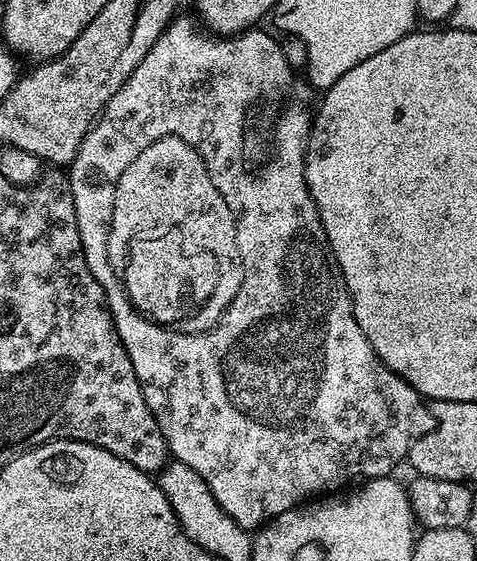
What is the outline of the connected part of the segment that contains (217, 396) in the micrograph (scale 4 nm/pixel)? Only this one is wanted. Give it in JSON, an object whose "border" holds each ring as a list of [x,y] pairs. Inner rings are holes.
{"border":[[[174,16],[168,27],[159,35],[159,39],[155,39],[151,51],[147,51],[147,55],[143,55],[143,63],[139,63],[139,67],[135,67],[135,71],[131,71],[127,83],[123,83],[123,87],[119,87],[119,91],[115,91],[115,95],[111,95],[111,99],[105,104],[105,110],[90,127],[89,134],[83,139],[75,159],[68,166],[67,176],[71,183],[71,199],[75,199],[75,223],[79,231],[79,243],[83,247],[83,255],[87,259],[87,267],[99,283],[99,287],[103,287],[105,303],[109,306],[109,316],[113,318],[114,330],[118,333],[118,338],[131,359],[131,367],[135,367],[135,375],[141,384],[143,399],[147,399],[147,407],[151,411],[151,415],[155,415],[155,419],[159,423],[159,431],[163,431],[163,439],[169,444],[170,454],[176,460],[187,463],[187,467],[191,467],[191,471],[196,471],[199,474],[199,479],[203,479],[203,483],[207,483],[207,487],[211,489],[211,495],[215,495],[215,503],[219,503],[219,507],[223,507],[223,511],[227,511],[227,515],[231,515],[231,519],[235,519],[235,523],[239,523],[239,527],[256,531],[272,521],[274,517],[283,515],[283,511],[295,509],[298,505],[306,504],[310,499],[317,499],[322,495],[344,490],[362,479],[390,476],[394,472],[393,468],[400,461],[402,464],[409,456],[411,444],[409,432],[413,429],[413,412],[417,409],[419,395],[403,378],[392,373],[381,362],[379,355],[375,355],[367,335],[363,335],[363,331],[353,314],[353,304],[349,298],[345,281],[341,277],[341,269],[337,266],[337,261],[333,257],[325,228],[321,222],[321,216],[311,199],[305,178],[305,149],[309,146],[311,109],[301,109],[291,119],[285,117],[279,123],[281,125],[279,127],[279,141],[277,141],[279,155],[275,157],[273,165],[269,163],[259,173],[251,171],[251,169],[241,169],[241,119],[243,119],[243,111],[245,111],[247,103],[251,103],[255,97],[265,95],[269,91],[275,91],[283,83],[287,83],[287,67],[295,67],[294,62],[288,56],[285,56],[280,43],[271,34],[264,33],[261,27],[254,27],[245,30],[243,33],[232,35],[214,35],[202,28],[192,16],[190,16],[191,18],[181,16]],[[137,133],[141,133],[141,141],[145,141],[145,137],[155,137],[159,140],[167,136],[177,136],[184,143],[193,147],[202,157],[212,183],[215,183],[215,187],[225,196],[236,217],[242,283],[233,301],[226,307],[220,321],[205,332],[177,332],[172,327],[159,325],[146,318],[143,313],[137,312],[125,291],[119,273],[113,269],[108,261],[108,235],[109,225],[112,223],[115,191],[120,188],[125,172],[132,168],[139,156],[137,145],[141,145],[141,141],[137,141]]]}

